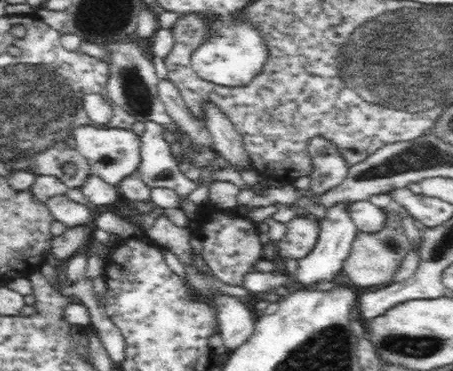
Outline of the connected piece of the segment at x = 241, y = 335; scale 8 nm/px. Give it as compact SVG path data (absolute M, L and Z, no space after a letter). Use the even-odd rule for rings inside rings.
M211 296L208 303L213 304L217 317L217 330L224 347L233 352L241 346L254 329L255 318L252 303L239 301L233 296Z

